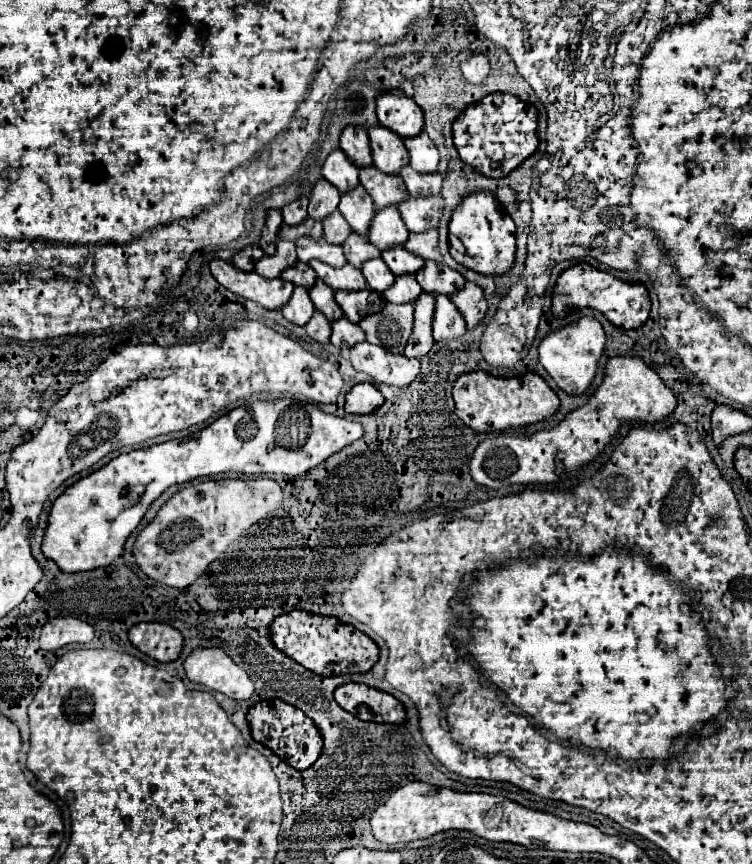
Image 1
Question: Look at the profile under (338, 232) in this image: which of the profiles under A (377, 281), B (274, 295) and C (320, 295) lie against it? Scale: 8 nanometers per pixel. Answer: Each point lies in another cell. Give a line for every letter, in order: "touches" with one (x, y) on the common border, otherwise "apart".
A: apart
B: apart
C: apart

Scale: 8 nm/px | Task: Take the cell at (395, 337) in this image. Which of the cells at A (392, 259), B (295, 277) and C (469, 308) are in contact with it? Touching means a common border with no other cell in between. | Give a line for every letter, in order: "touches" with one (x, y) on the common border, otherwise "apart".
A: apart
B: apart
C: apart

